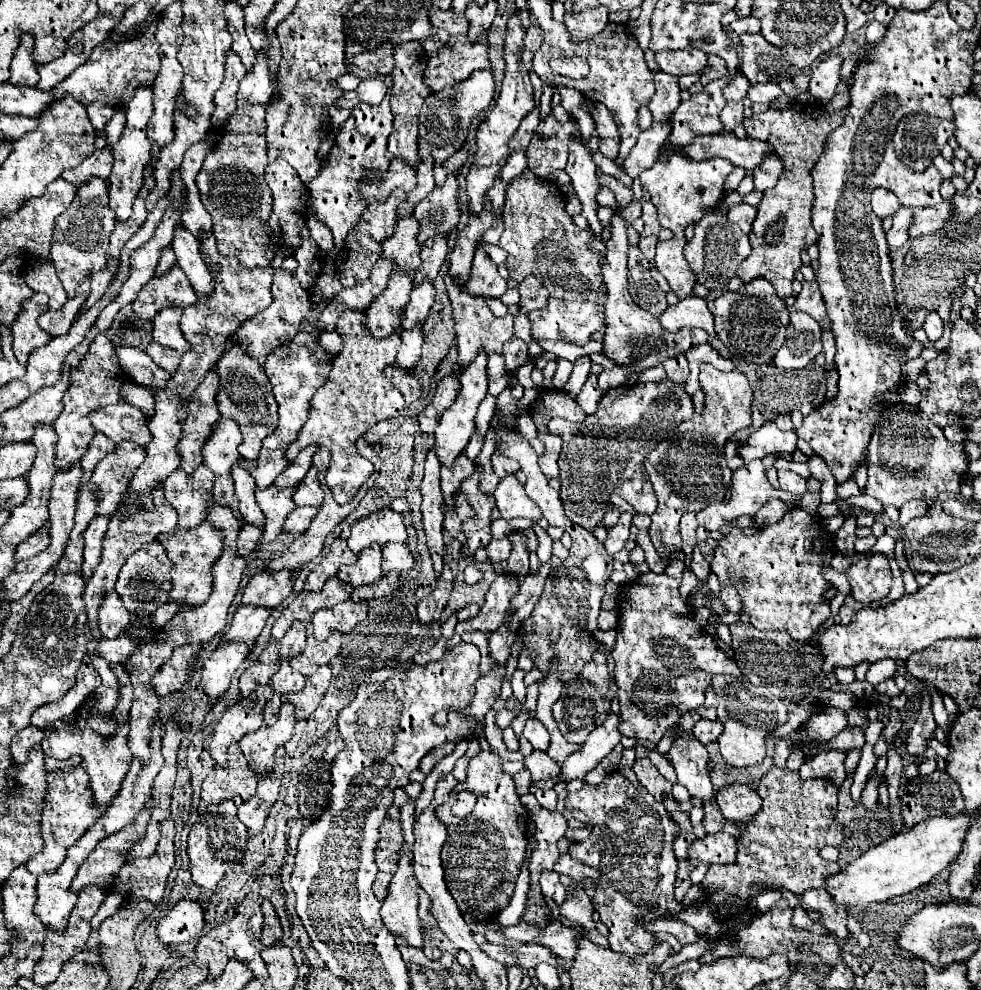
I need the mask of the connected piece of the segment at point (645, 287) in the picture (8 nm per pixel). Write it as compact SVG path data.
M629 248L629 292L643 310L659 316L667 308L665 292L651 278L649 260L639 248Z

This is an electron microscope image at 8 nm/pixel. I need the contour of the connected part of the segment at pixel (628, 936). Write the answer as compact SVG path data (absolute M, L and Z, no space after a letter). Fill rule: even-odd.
M619 770L609 772L603 784L585 784L577 794L569 794L565 798L565 812L581 812L593 826L587 840L569 846L569 856L601 870L591 902L601 922L609 928L609 948L629 956L645 952L641 948L653 946L655 940L651 932L635 924L635 918L655 920L667 912L683 910L673 896L677 872L673 840L679 836L679 824L639 782L627 780Z

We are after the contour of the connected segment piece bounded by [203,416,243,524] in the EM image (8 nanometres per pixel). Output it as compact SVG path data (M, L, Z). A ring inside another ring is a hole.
M221 416L219 424L215 424L215 432L211 432L207 444L203 446L203 462L215 474L213 496L215 502L223 506L231 506L235 516L241 524L241 514L237 510L237 498L233 494L233 480L231 480L231 466L239 460L237 446L241 444L243 436L235 420Z

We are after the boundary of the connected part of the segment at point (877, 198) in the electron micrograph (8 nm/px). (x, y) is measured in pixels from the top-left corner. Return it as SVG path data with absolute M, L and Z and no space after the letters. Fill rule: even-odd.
M875 188L875 192L871 194L871 208L881 220L887 216L893 216L899 206L901 206L899 198L887 188Z

